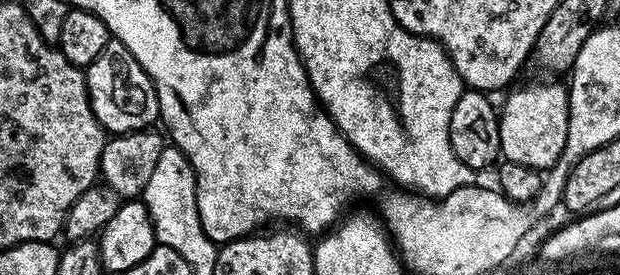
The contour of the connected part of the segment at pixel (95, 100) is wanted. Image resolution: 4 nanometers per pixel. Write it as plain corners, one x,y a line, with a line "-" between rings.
112,41
85,68
86,88
90,94
92,113
96,121
111,136
126,135
129,131
144,131
159,122
158,94
148,73
138,64
136,57
117,41

